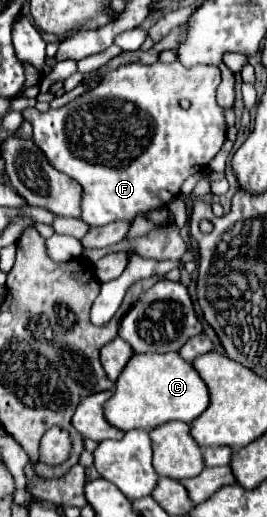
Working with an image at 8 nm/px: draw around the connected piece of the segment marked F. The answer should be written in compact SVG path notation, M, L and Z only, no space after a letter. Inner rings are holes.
M181 62L123 66L109 72L99 86L81 94L67 106L49 110L47 114L37 108L25 108L23 118L33 126L33 140L43 150L47 160L81 184L81 220L91 226L103 226L113 220L133 220L141 212L167 206L179 194L179 188L187 176L207 168L209 160L219 152L225 140L223 110L215 102L219 82L221 74L215 66L185 68ZM181 98L191 100L189 110L179 106Z

